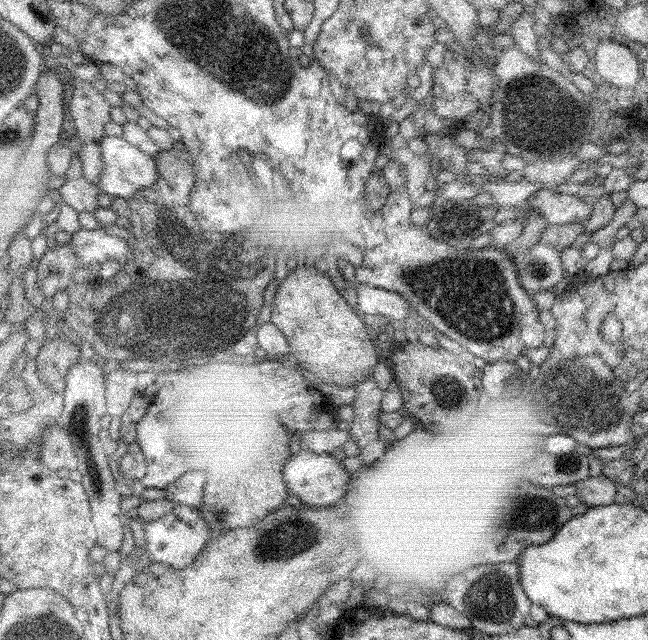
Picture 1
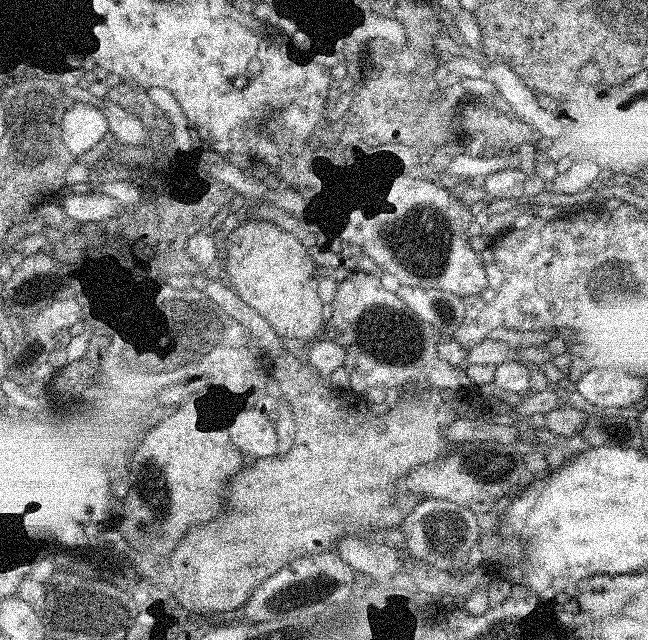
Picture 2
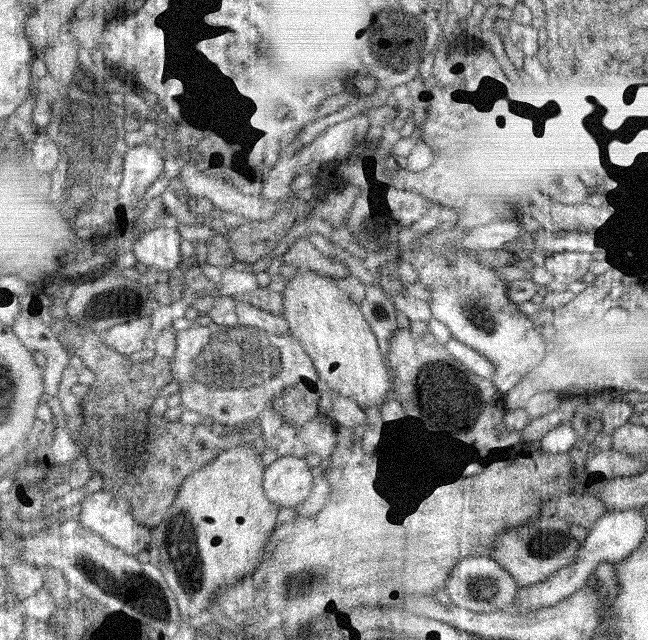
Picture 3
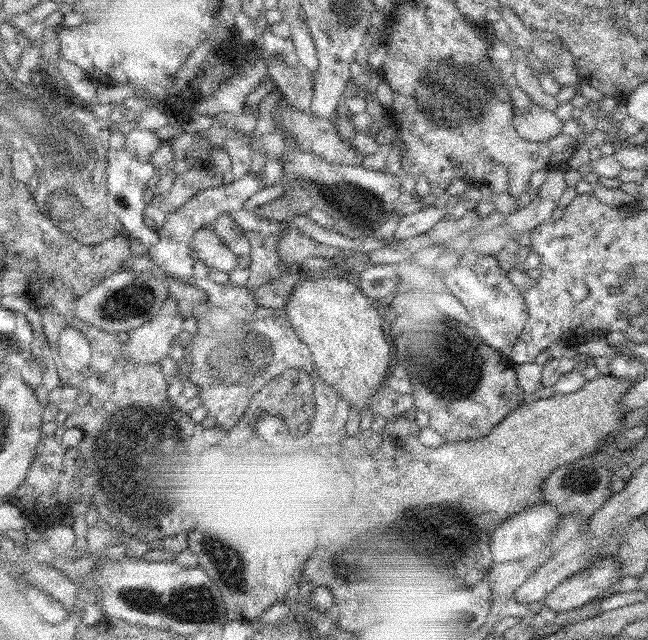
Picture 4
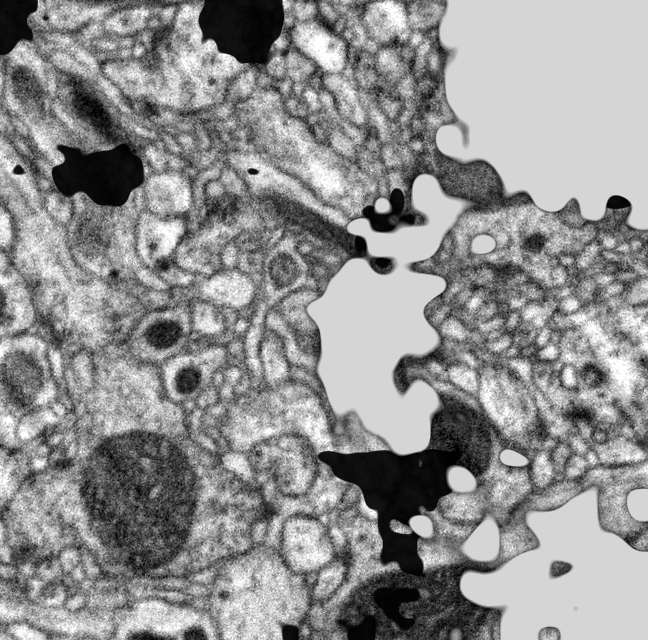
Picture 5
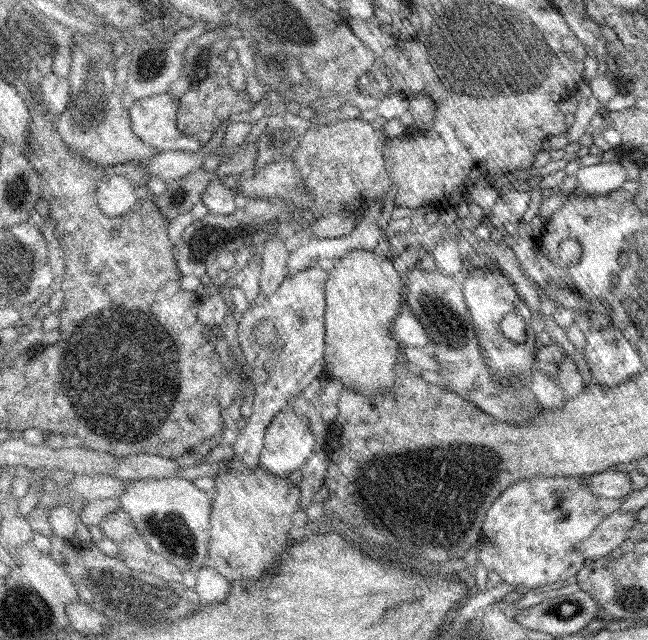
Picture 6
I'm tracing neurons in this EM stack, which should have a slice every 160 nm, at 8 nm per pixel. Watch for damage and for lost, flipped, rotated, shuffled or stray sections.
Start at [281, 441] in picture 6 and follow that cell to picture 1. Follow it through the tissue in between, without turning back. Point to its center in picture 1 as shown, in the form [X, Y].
[317, 478]

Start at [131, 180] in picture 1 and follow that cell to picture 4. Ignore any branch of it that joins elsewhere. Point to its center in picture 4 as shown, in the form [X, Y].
[127, 176]

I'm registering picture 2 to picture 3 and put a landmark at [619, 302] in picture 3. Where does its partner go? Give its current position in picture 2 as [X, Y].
[559, 229]

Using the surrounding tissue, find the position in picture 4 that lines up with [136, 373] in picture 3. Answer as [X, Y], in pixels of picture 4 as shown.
[138, 388]

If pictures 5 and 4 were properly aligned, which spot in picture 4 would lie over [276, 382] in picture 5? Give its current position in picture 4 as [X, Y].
[263, 328]

